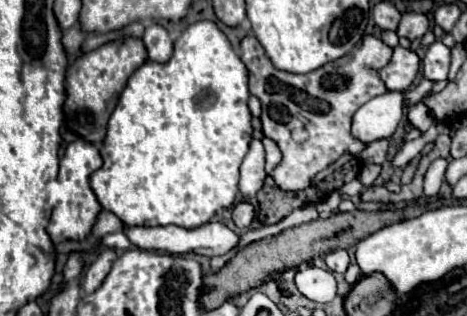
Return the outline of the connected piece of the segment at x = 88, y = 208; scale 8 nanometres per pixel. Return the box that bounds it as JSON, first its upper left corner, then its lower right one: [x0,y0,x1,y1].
[47,139,103,241]

